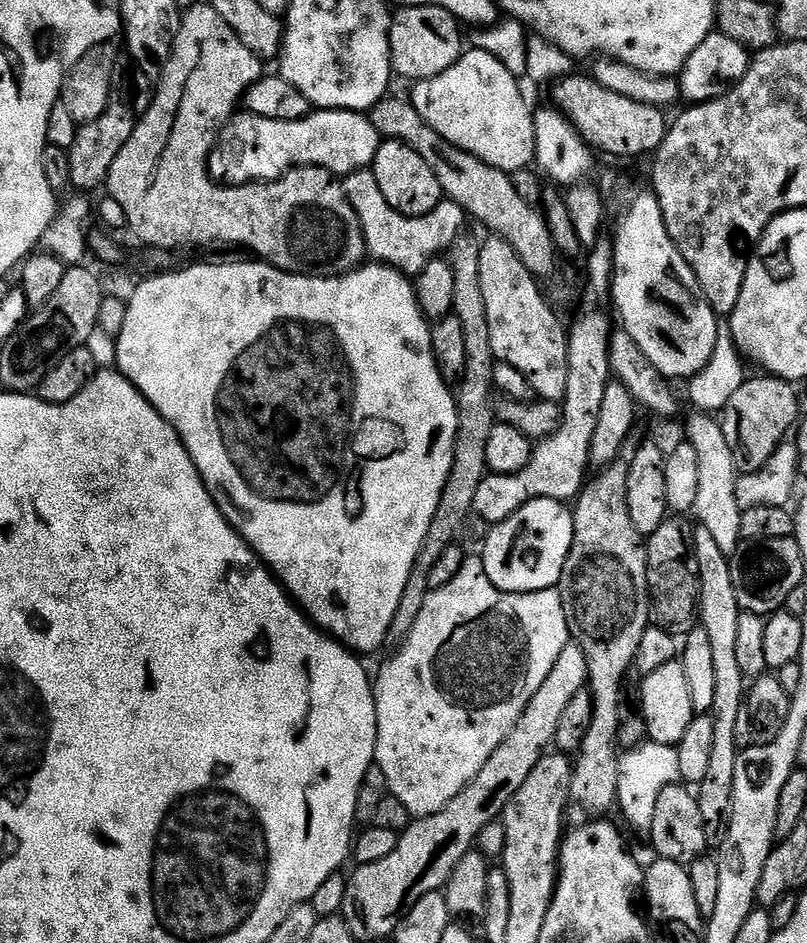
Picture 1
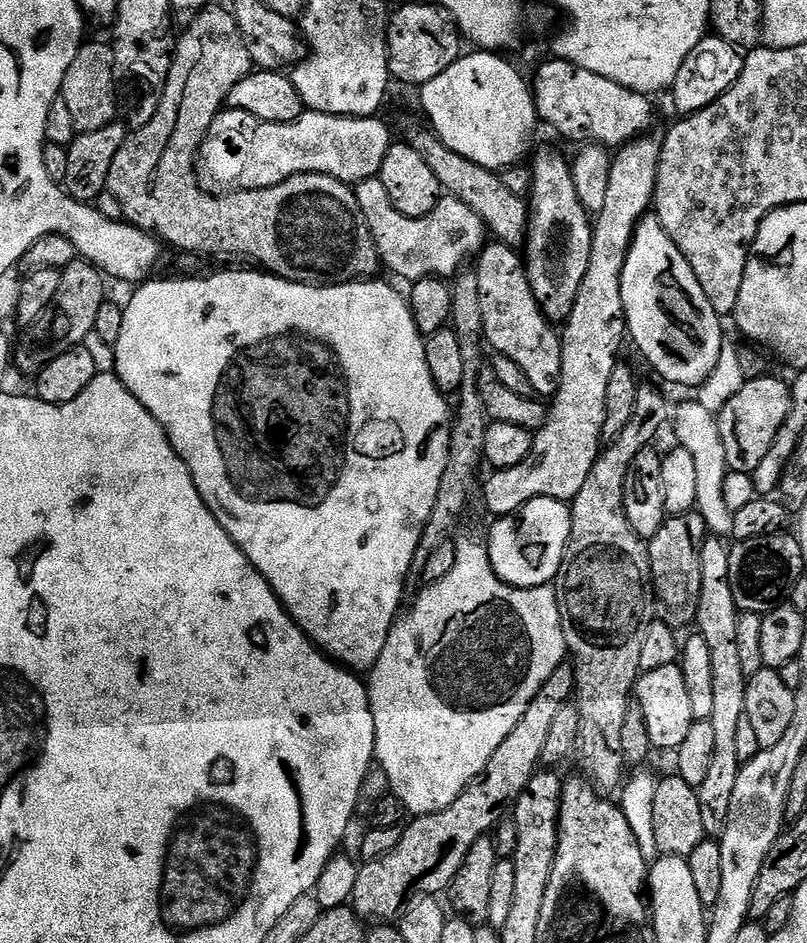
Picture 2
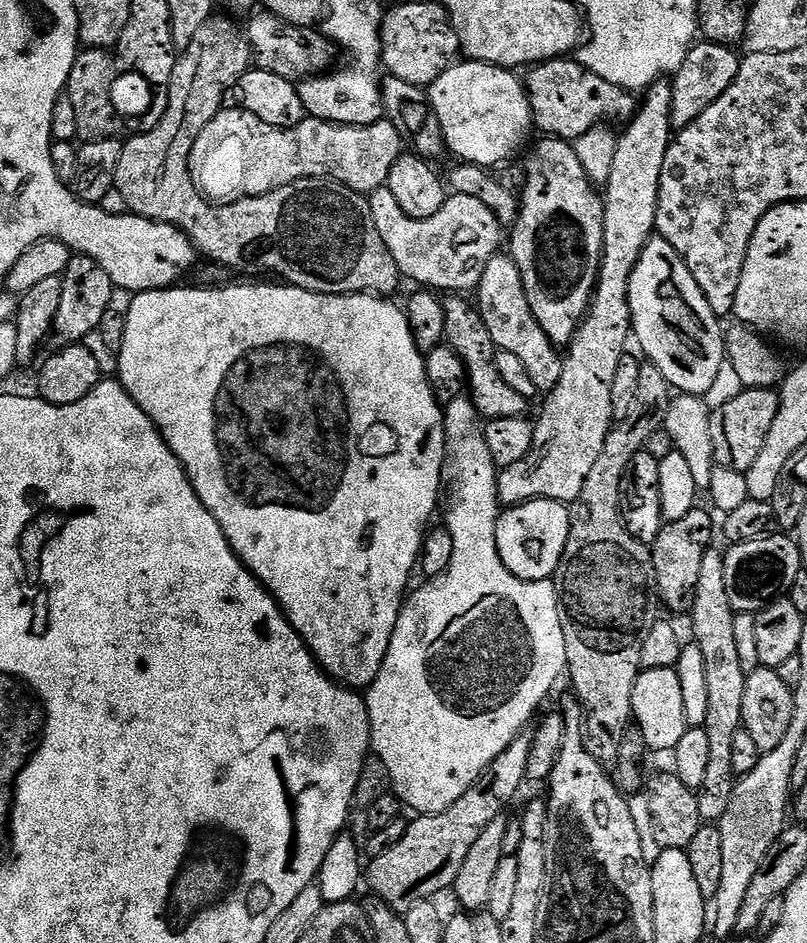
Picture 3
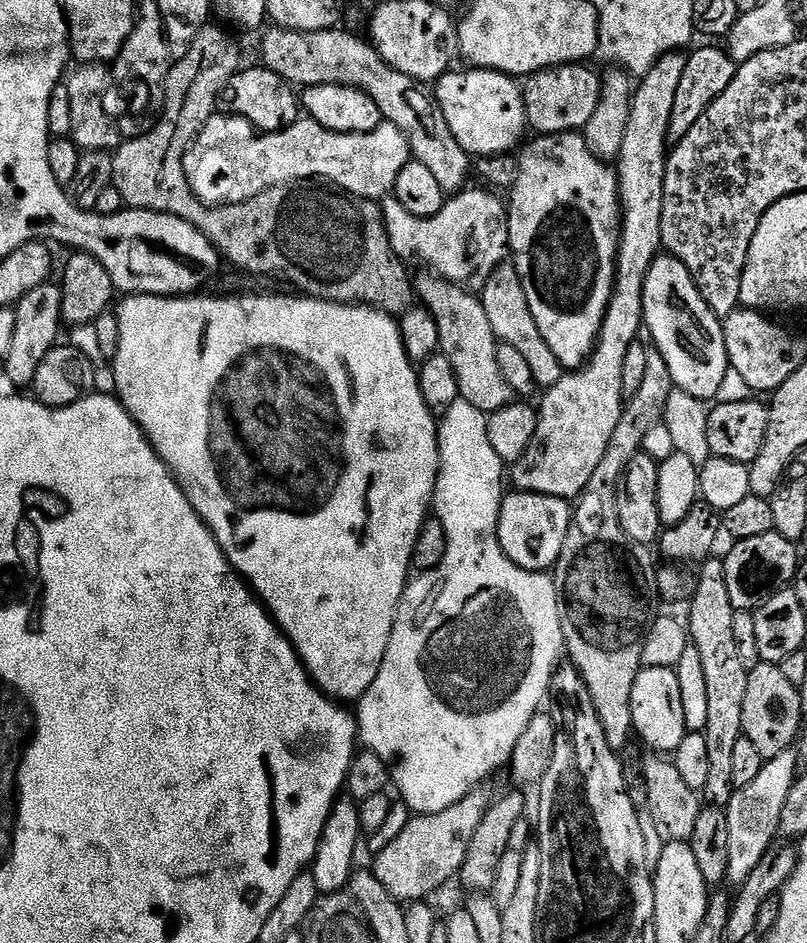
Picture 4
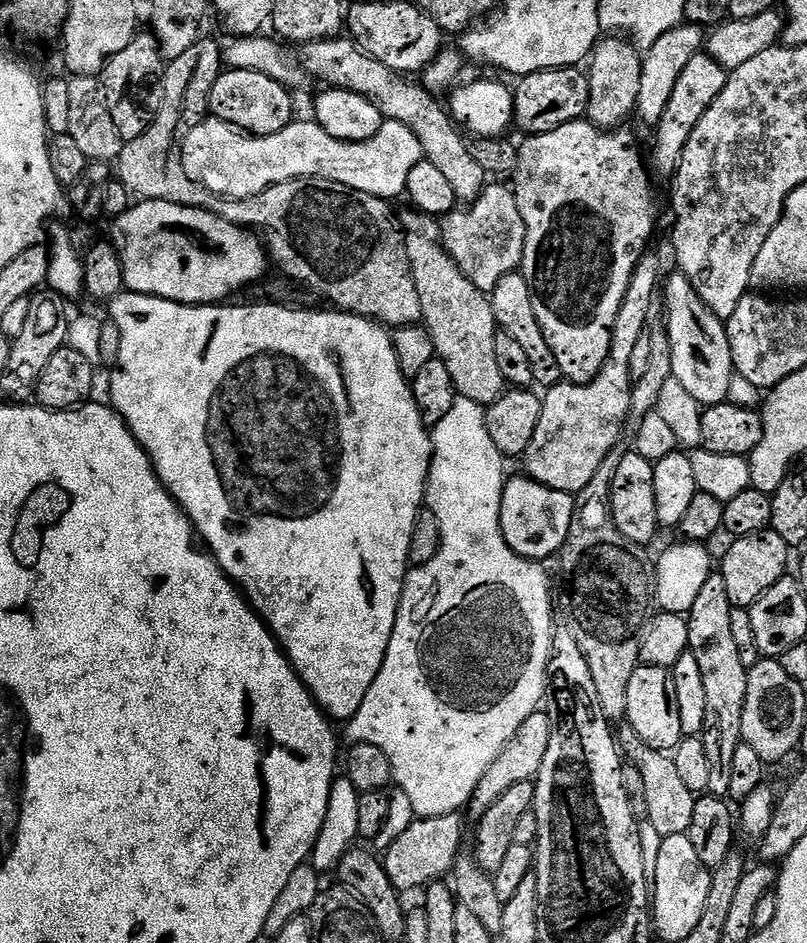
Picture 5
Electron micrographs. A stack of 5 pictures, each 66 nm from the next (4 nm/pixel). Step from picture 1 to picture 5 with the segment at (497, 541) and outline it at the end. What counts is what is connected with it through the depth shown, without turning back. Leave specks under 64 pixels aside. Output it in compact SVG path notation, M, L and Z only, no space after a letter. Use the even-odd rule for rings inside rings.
M519 474L502 488L500 525L506 542L518 556L537 562L547 561L547 556L555 557L563 549L564 539L574 519L573 505L548 504L549 489L537 480L529 480L527 475Z

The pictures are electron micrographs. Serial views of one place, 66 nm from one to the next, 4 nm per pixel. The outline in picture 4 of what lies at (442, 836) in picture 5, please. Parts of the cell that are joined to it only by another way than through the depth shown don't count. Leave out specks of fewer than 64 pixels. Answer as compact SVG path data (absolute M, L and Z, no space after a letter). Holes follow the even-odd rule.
M488 786L471 788L454 806L446 806L446 810L438 810L438 814L413 815L402 834L398 834L386 850L375 853L374 871L378 882L390 890L395 900L423 901L447 880L455 881L459 877L466 850L470 850L470 838L474 838L474 830L478 830L482 818L486 818L486 810L490 810L494 799L494 793L484 787Z

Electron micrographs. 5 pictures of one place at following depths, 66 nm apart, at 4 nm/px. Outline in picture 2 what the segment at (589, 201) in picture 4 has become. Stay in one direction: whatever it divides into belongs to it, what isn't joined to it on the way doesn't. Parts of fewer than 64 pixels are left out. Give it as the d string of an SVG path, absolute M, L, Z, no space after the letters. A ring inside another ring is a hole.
M540 152L536 156L536 161L531 161L532 170L532 195L528 205L528 238L522 249L522 259L528 270L528 281L530 282L530 290L534 292L534 298L538 302L538 306L543 310L545 316L553 322L563 322L568 319L570 310L574 306L574 300L578 298L578 292L582 286L582 278L586 278L586 266L590 266L590 250L592 249L592 226L593 221L590 214L582 206L582 202L578 198L578 190L574 190L574 178L572 177L572 165L567 159L563 160L556 152Z

